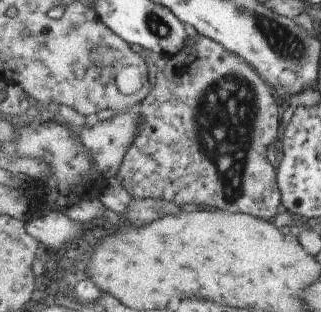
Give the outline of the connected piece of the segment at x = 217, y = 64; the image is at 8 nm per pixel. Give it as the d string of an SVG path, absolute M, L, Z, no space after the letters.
M195 30L190 36L190 40L186 42L184 50L167 58L166 66L156 70L156 78L157 82L150 94L137 107L140 114L142 114L142 122L138 126L136 140L130 144L130 148L126 152L125 162L122 162L117 174L130 196L136 200L146 200L146 198L163 200L167 203L176 203L178 206L184 204L194 204L198 207L205 205L238 214L251 214L267 221L272 221L273 218L276 218L283 202L278 178L276 178L276 168L272 166L272 161L268 160L268 146L276 138L280 138L278 136L280 134L280 106L278 106L278 102L274 98L274 90L270 88L270 85L253 69L251 64L248 64L248 62L228 49L224 50L221 44L200 35Z

